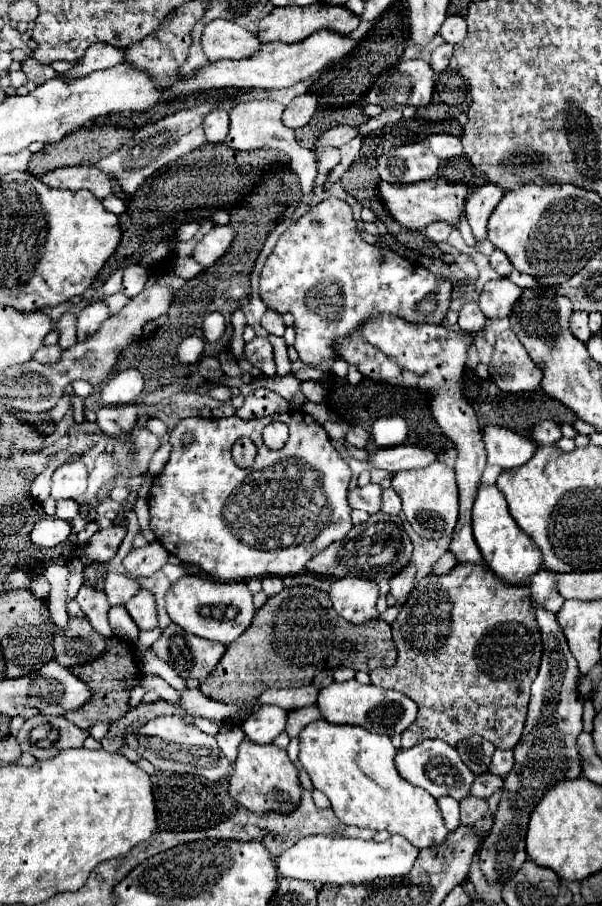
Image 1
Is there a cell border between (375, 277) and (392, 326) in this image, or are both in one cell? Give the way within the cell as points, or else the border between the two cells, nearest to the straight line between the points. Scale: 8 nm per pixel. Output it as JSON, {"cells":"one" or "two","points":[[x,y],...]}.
{"cells":"two","points":[[363,326],[369,322],[369,318],[376,317],[377,314],[395,315],[403,319],[403,322],[413,323],[415,326],[420,325]]}

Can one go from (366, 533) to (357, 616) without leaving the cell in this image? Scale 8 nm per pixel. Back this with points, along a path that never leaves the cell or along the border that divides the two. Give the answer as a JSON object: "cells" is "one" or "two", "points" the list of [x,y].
{"cells":"two","points":[[335,579],[344,578],[347,576],[369,579],[371,582],[376,583],[376,585],[379,587],[379,596]]}

